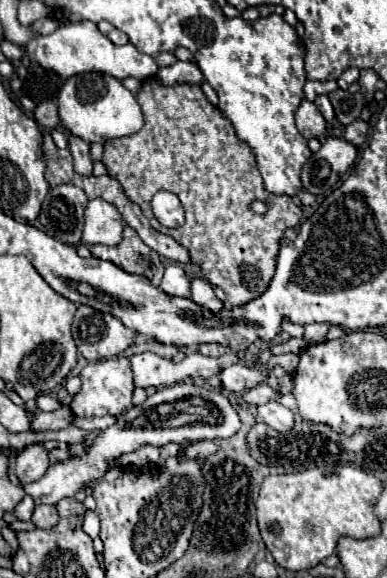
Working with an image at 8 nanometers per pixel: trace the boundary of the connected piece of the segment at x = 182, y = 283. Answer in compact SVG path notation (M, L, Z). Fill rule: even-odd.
M168 265L166 271L164 271L164 277L162 277L160 289L162 289L164 293L168 293L168 295L190 297L188 283L190 283L190 279L186 277L186 273L184 273L182 267L178 267L178 265Z

